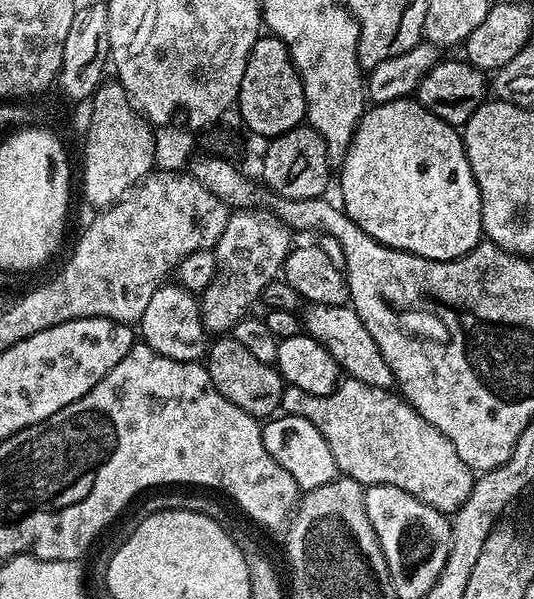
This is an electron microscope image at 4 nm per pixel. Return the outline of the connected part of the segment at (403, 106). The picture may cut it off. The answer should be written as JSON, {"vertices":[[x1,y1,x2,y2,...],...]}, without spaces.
{"vertices":[[414,97,381,102,364,109,347,157,338,167,337,186,338,182,343,211,382,246,444,262,465,256,484,237,481,196,469,168,460,131,433,116,433,112,426,110]]}

